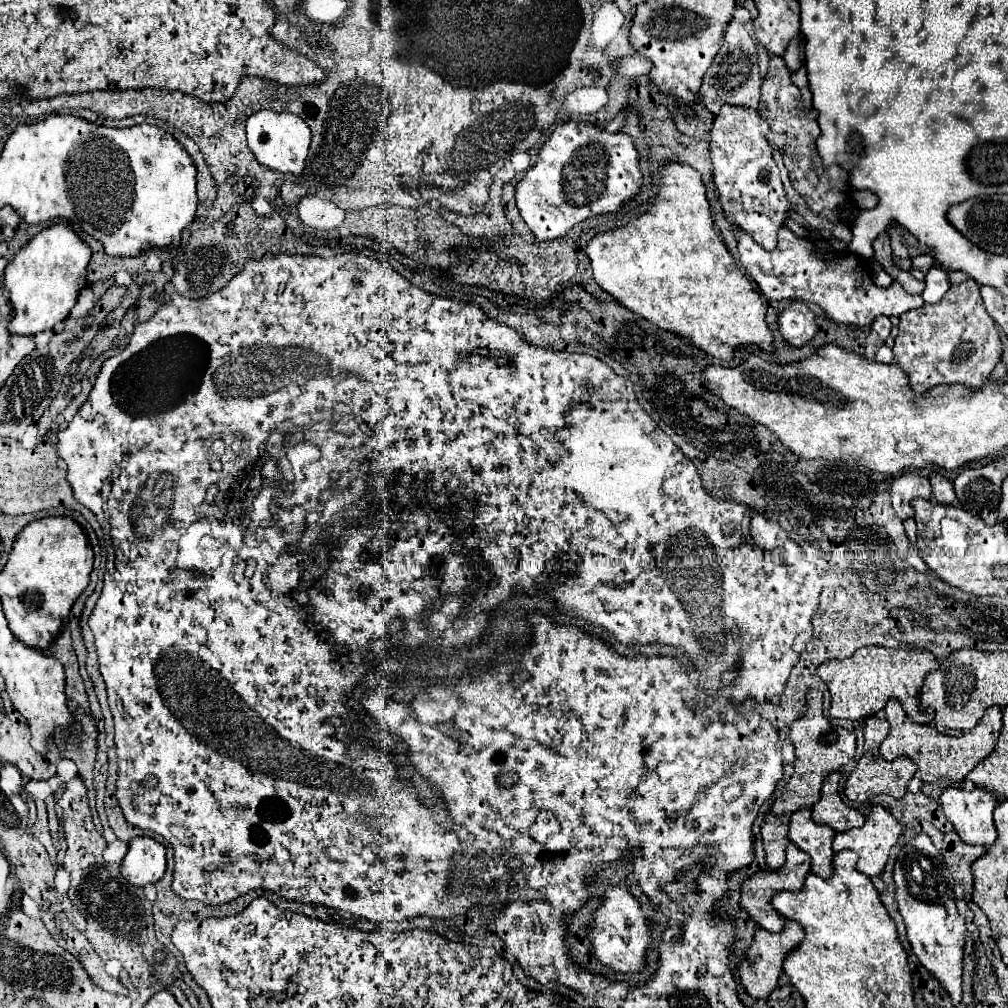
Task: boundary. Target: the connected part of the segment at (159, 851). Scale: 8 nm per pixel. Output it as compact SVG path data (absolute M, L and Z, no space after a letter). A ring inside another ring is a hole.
M134 837L128 843L128 853L122 859L122 877L136 887L156 883L166 871L166 849L150 837Z

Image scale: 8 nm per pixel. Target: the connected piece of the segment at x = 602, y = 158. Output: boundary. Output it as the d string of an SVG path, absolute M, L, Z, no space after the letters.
M568 121L568 123L560 123L554 129L550 139L538 151L536 165L530 167L524 179L516 185L516 205L530 231L536 235L536 239L550 241L562 237L578 221L584 221L592 215L618 211L622 201L638 193L640 183L642 183L642 173L638 169L638 151L630 135L606 133L590 123Z

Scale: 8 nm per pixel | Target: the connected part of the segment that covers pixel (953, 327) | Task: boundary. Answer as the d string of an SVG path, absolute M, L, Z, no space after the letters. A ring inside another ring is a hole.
M966 279L960 285L952 285L940 303L934 303L934 305L926 303L920 309L902 313L898 329L900 329L900 333L892 347L894 361L904 369L912 391L918 395L926 393L928 389L932 389L936 385L944 385L944 383L960 383L968 391L978 391L986 385L996 363L1002 361L1002 341L998 335L998 329L994 325L994 319L986 313L986 307L982 305L980 285L972 279Z

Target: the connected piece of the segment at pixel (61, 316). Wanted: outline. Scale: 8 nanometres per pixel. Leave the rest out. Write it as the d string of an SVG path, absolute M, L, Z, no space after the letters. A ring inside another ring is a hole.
M52 225L40 231L26 247L22 247L4 269L2 287L8 291L8 301L12 305L12 321L8 323L8 333L36 335L40 331L52 330L56 323L64 321L74 307L80 289L86 285L86 265L90 261L90 255L90 247L66 225Z

